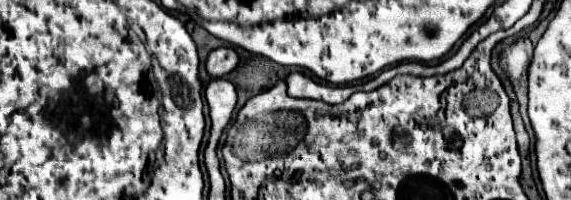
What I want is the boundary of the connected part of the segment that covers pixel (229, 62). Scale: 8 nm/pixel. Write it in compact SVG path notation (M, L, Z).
M216 48L208 54L206 60L206 72L212 78L222 78L228 72L232 72L238 64L238 54L232 48Z

